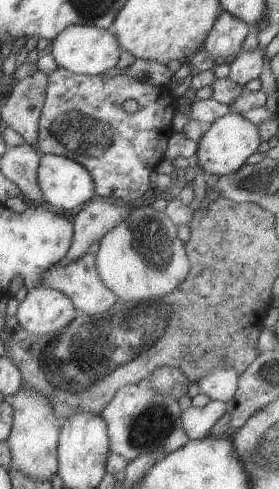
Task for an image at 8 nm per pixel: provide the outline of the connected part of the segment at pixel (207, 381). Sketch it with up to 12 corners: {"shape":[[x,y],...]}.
{"shape":[[225,366],[205,373],[196,384],[211,401],[235,394],[236,372]]}

